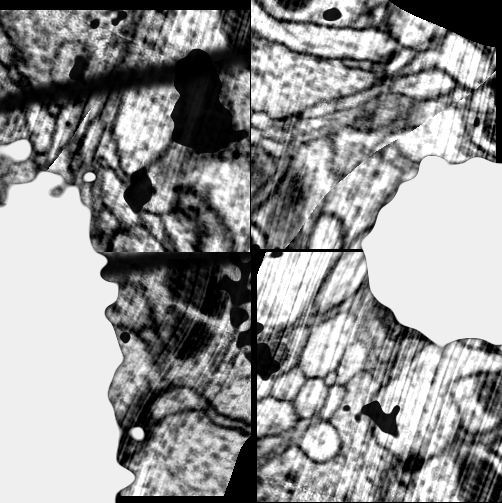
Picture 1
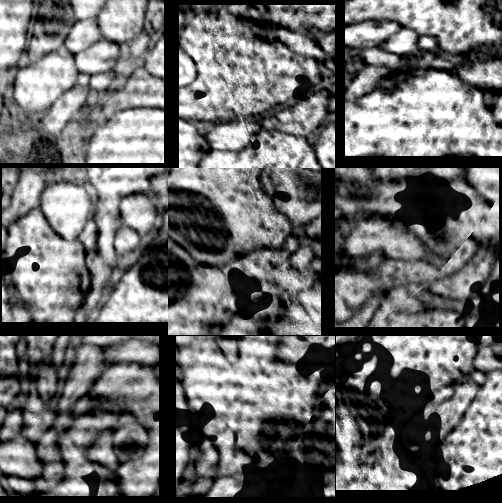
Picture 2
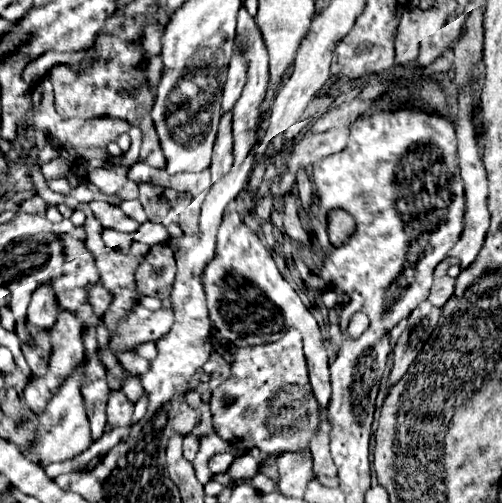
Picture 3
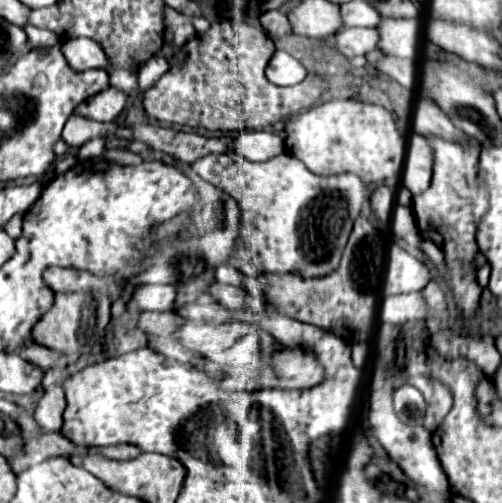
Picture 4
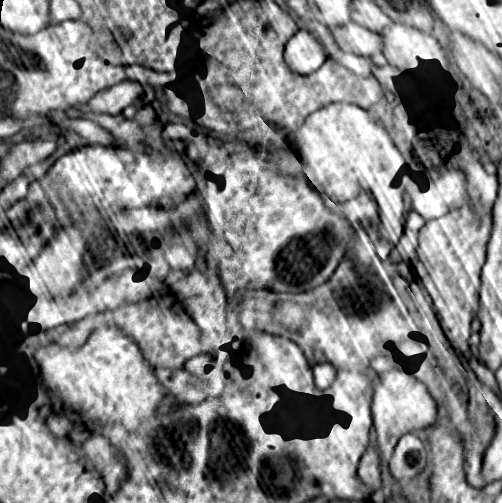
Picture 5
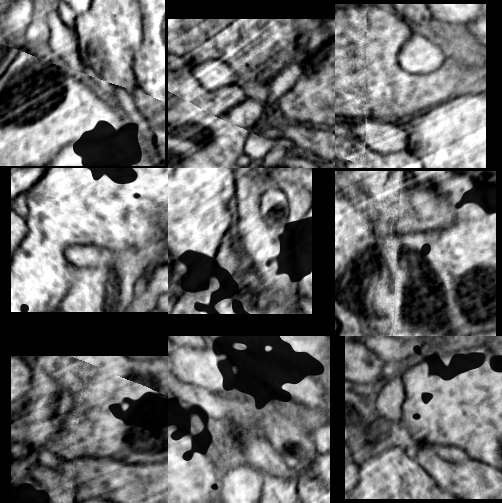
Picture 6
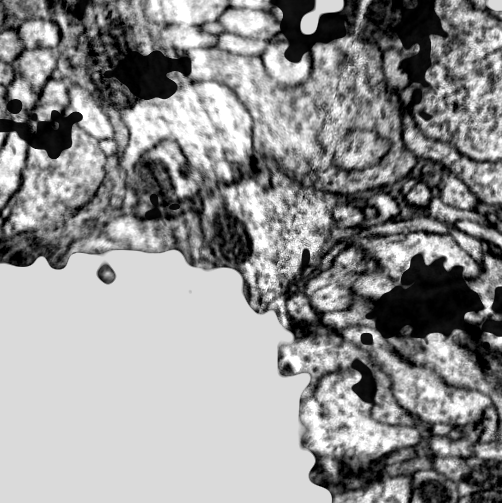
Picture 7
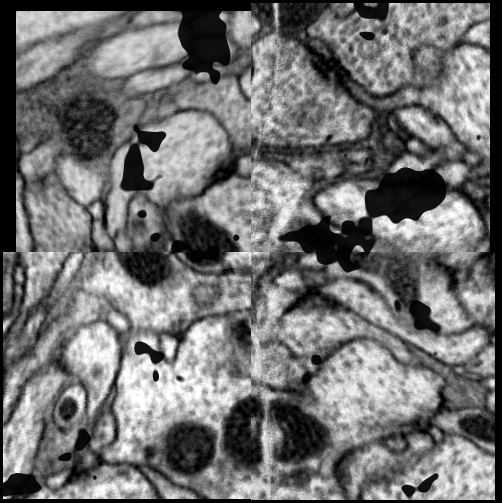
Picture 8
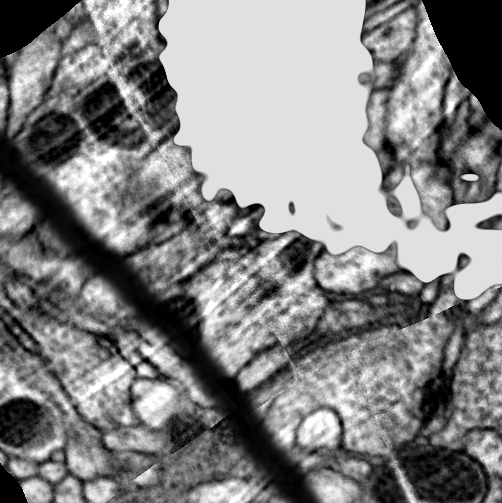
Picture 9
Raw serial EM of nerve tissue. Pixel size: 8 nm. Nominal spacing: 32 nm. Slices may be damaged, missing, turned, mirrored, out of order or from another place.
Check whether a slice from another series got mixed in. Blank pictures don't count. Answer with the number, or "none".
3

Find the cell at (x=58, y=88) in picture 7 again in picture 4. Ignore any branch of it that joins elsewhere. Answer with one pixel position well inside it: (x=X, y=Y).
(x=424, y=117)

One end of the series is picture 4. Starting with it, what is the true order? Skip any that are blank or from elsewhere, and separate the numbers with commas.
4, 6, 2, 9, 8, 5, 1, 7

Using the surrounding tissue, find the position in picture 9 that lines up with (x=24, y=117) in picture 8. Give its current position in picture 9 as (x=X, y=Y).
(x=186, y=461)

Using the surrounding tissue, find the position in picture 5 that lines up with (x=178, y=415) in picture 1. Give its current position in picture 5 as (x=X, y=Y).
(x=95, y=463)

